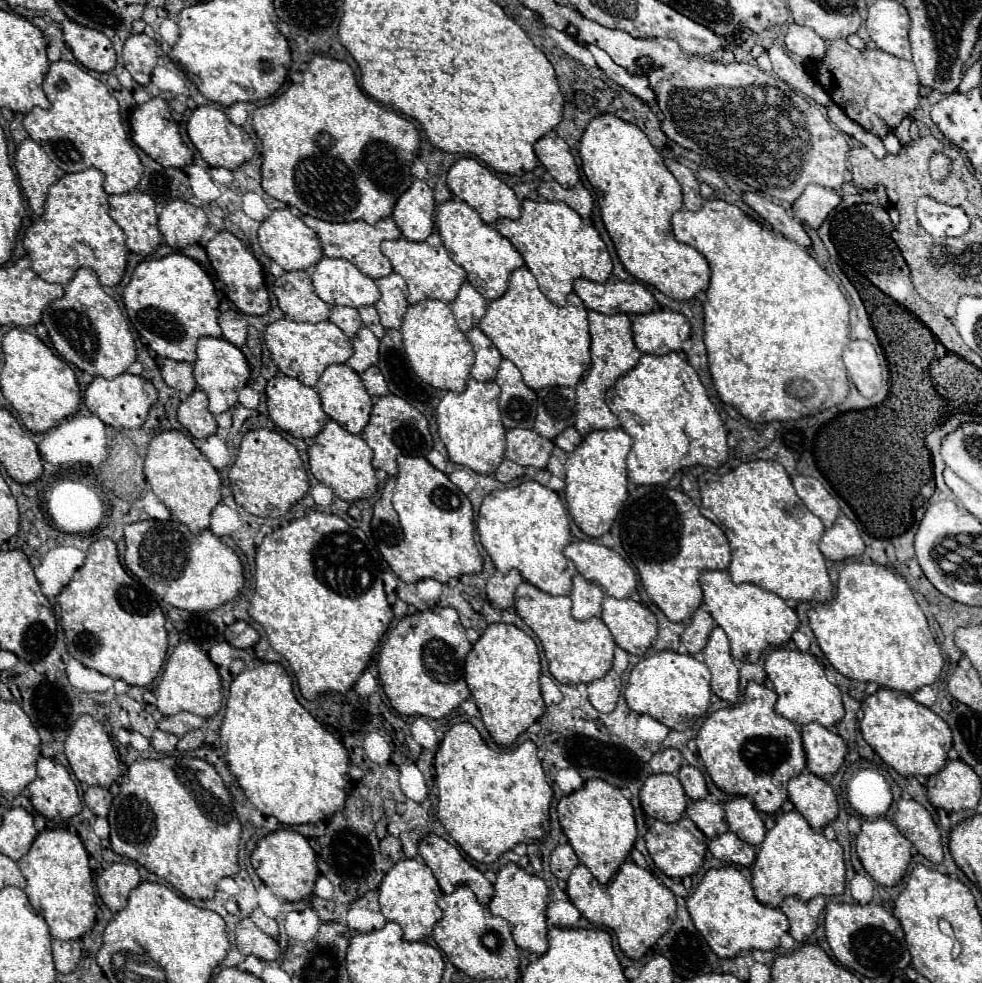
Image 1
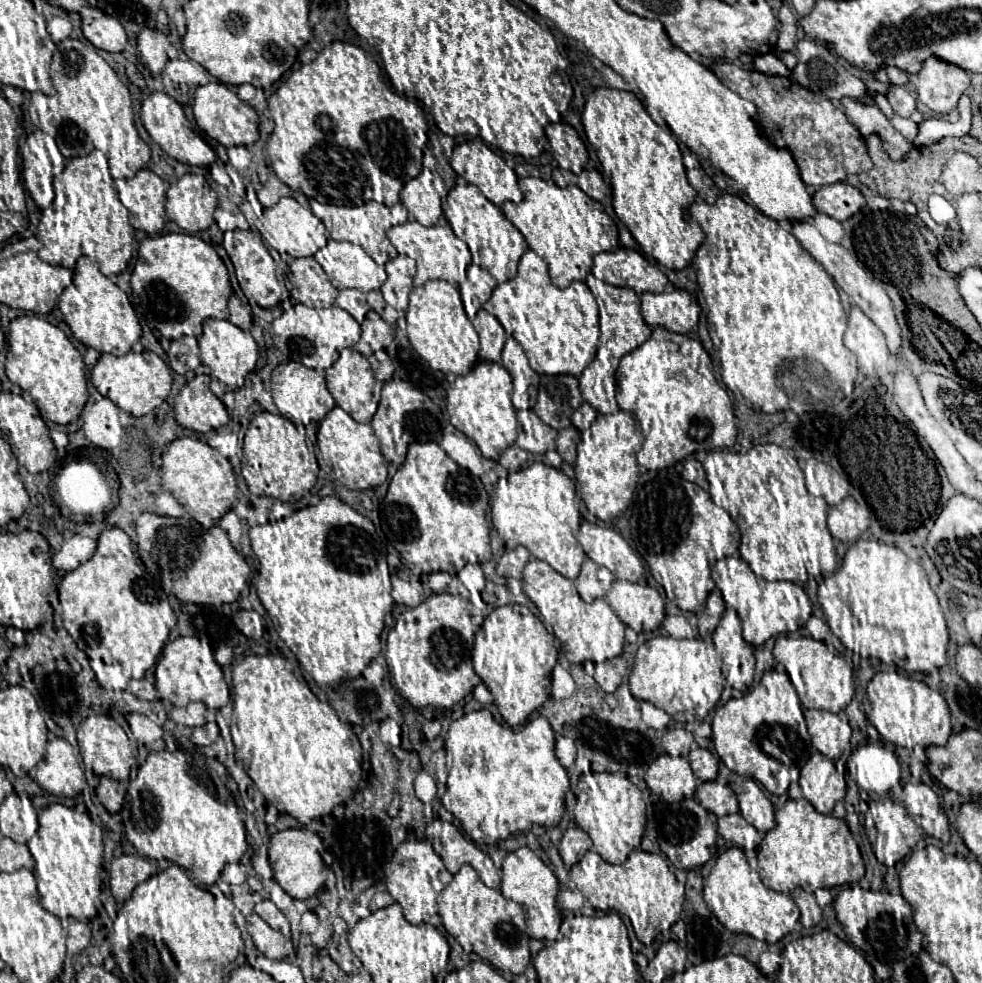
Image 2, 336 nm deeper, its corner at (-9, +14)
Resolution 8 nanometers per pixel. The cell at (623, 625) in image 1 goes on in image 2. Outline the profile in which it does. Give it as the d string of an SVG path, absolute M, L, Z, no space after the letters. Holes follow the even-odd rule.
M614 581L610 591L606 593L606 601L620 617L620 621L632 627L636 633L658 629L666 617L664 599L654 587L648 585Z

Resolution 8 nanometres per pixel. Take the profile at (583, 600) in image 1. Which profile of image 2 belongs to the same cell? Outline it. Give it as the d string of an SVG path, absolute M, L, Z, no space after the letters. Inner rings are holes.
M586 559L584 565L582 565L582 571L580 571L578 579L576 579L576 589L578 589L580 597L582 597L586 603L592 603L594 599L606 595L604 587L602 587L600 581L598 581L596 571L598 571L598 565L596 565L594 561Z

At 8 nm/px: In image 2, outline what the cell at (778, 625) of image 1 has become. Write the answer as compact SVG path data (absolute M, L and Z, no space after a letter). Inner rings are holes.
M726 557L716 561L716 565L712 567L712 579L722 591L726 605L738 613L744 627L744 639L750 645L762 645L770 637L796 633L812 615L810 599L802 587L790 581L770 583L766 579L760 579L740 557Z

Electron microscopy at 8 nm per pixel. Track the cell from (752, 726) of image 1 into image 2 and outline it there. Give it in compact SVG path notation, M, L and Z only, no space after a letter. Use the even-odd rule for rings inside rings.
M774 669L766 671L762 681L750 693L716 707L712 719L712 741L716 753L730 771L750 775L770 793L784 795L792 781L790 769L800 769L812 749L802 707L790 677Z

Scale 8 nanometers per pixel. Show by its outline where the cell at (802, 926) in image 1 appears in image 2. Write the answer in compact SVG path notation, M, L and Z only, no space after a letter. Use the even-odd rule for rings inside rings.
M800 891L796 897L794 897L798 909L800 909L800 923L810 929L814 925L818 925L822 921L822 909L818 907L816 899L814 899L814 893L806 893L806 891Z

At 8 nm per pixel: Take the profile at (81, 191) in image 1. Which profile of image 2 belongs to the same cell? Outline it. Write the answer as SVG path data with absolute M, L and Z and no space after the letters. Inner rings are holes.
M44 133L44 147L52 161L52 187L56 197L50 207L42 211L37 238L42 241L38 257L50 265L74 269L78 257L86 255L100 263L106 277L120 275L128 269L134 249L134 227L128 219L128 209L120 203L114 179L108 169L108 157L102 151L92 151L86 157L65 158L54 137Z

